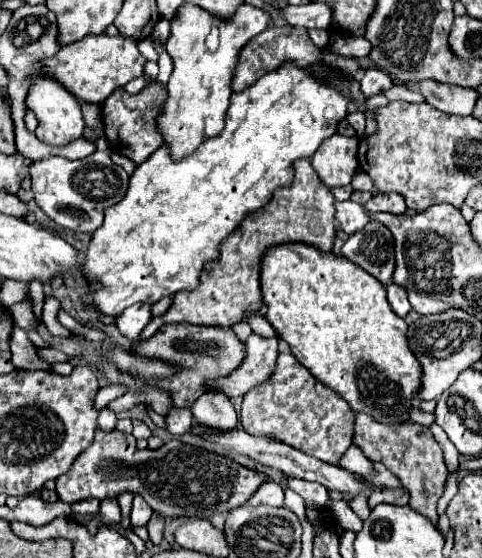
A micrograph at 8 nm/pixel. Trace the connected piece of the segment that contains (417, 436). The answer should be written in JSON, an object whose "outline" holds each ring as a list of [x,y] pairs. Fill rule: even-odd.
{"outline":[[[356,413],[356,431],[354,431],[354,443],[364,451],[364,455],[370,461],[384,463],[408,489],[410,493],[410,507],[430,519],[438,527],[438,513],[436,503],[444,493],[444,483],[448,477],[448,467],[444,463],[444,455],[440,445],[436,443],[434,435],[426,425],[418,425],[412,421],[406,423],[394,423],[384,425],[374,421],[366,413]]]}

